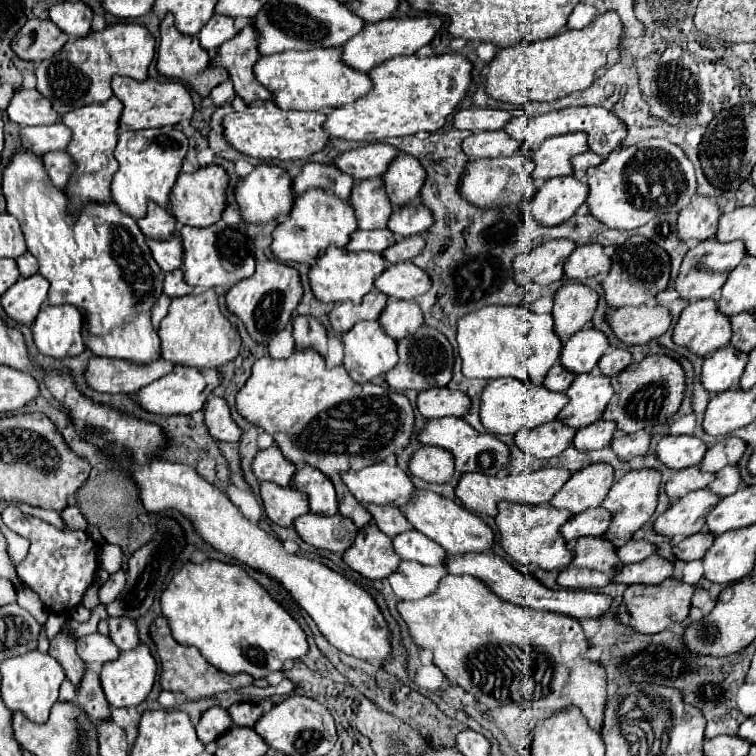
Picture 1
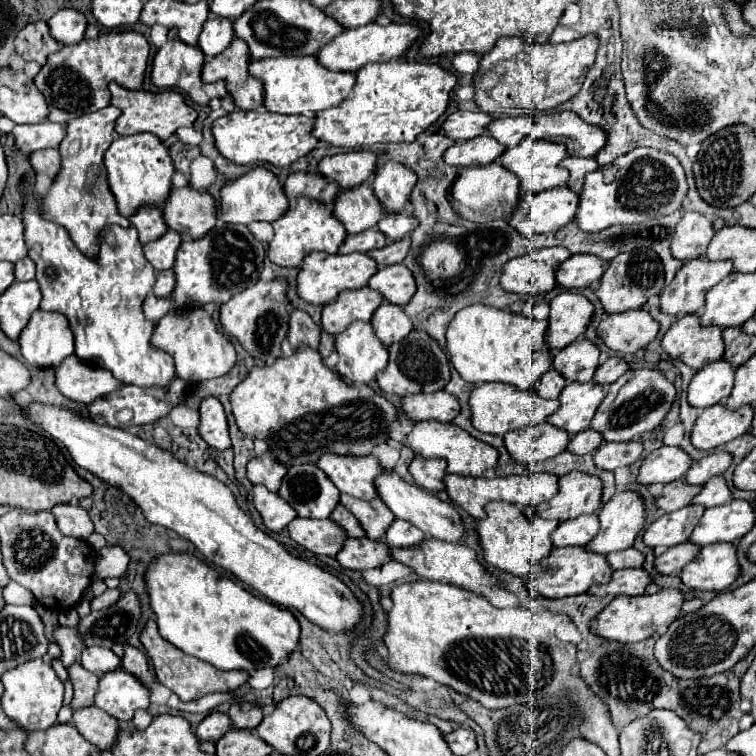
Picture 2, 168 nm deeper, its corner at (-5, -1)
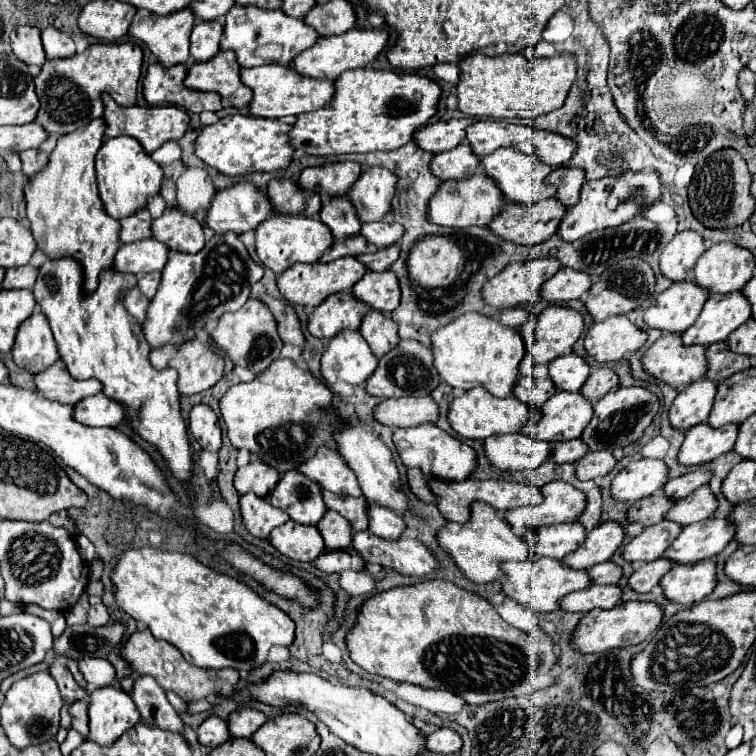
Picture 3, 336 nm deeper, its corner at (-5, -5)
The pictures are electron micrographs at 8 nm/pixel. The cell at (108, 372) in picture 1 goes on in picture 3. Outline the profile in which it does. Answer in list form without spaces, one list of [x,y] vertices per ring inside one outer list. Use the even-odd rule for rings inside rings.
[[[57,360],[47,370],[35,374],[33,382],[37,392],[41,392],[47,400],[69,406],[75,406],[77,400],[85,396],[101,392],[101,384],[97,384],[97,380],[73,380],[69,372],[65,372],[65,364],[61,364],[61,360]]]

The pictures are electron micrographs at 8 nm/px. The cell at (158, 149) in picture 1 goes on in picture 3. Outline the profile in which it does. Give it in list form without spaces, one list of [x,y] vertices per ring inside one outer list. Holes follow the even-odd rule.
[[[129,136],[107,138],[101,144],[95,156],[95,172],[97,172],[97,186],[99,186],[105,212],[115,220],[121,220],[145,208],[147,198],[159,194],[161,178],[163,178],[161,166],[141,148],[141,144],[135,138]]]

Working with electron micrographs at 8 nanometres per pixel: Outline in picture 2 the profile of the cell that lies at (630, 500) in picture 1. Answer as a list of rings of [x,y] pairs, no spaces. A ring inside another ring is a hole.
[[[617,492],[607,504],[599,508],[599,534],[587,544],[591,552],[609,554],[633,546],[633,540],[643,530],[647,520],[645,500],[633,492]]]

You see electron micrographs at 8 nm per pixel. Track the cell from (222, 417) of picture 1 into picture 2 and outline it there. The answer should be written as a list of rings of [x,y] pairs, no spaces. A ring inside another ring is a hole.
[[[205,398],[201,402],[199,412],[201,412],[201,424],[199,424],[201,438],[217,450],[231,448],[229,426],[227,426],[223,404],[217,398]]]

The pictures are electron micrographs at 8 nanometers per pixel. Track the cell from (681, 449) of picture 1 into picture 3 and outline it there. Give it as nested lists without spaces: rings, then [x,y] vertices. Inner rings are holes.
[[[663,460],[629,462],[611,482],[611,498],[621,502],[635,502],[661,490],[667,482],[667,466]]]

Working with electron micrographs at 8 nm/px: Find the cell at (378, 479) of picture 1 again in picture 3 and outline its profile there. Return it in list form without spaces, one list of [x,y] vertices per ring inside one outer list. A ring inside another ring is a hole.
[[[317,448],[317,452],[297,466],[297,470],[315,480],[323,490],[347,496],[361,496],[361,488],[357,484],[357,476],[349,466],[345,466],[343,458],[331,448]]]

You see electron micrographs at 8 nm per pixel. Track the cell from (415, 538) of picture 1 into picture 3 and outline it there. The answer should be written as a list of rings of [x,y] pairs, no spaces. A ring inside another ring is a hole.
[[[367,502],[367,516],[369,516],[369,532],[381,538],[397,540],[405,530],[405,522],[401,516],[375,502]]]

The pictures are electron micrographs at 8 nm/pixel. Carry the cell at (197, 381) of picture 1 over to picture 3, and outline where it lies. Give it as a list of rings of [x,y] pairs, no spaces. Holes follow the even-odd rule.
[[[103,394],[87,396],[73,406],[73,420],[85,426],[117,426],[125,422],[123,408]]]

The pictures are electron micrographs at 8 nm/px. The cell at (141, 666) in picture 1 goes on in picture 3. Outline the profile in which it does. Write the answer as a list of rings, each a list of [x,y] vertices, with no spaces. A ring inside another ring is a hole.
[[[119,686],[97,688],[89,696],[89,734],[85,740],[111,746],[141,720],[131,696]]]

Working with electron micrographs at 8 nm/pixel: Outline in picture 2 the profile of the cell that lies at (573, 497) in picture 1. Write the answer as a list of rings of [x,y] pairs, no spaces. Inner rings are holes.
[[[569,472],[567,476],[559,478],[559,494],[543,504],[537,506],[537,514],[545,518],[555,518],[555,520],[571,520],[581,514],[595,514],[601,508],[601,494],[603,494],[603,482],[587,472]]]

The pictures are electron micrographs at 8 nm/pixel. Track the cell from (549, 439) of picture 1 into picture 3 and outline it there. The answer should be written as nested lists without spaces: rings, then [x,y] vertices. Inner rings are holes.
[[[521,432],[497,434],[483,440],[489,462],[499,470],[533,470],[551,456],[551,444],[533,440]]]

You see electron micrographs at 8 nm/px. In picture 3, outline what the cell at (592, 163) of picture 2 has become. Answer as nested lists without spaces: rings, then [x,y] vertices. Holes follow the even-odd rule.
[[[555,168],[547,180],[547,184],[553,184],[557,188],[557,194],[555,198],[561,200],[563,206],[571,208],[573,204],[577,204],[579,200],[579,192],[581,192],[581,186],[585,182],[585,172],[581,172],[579,168]]]

